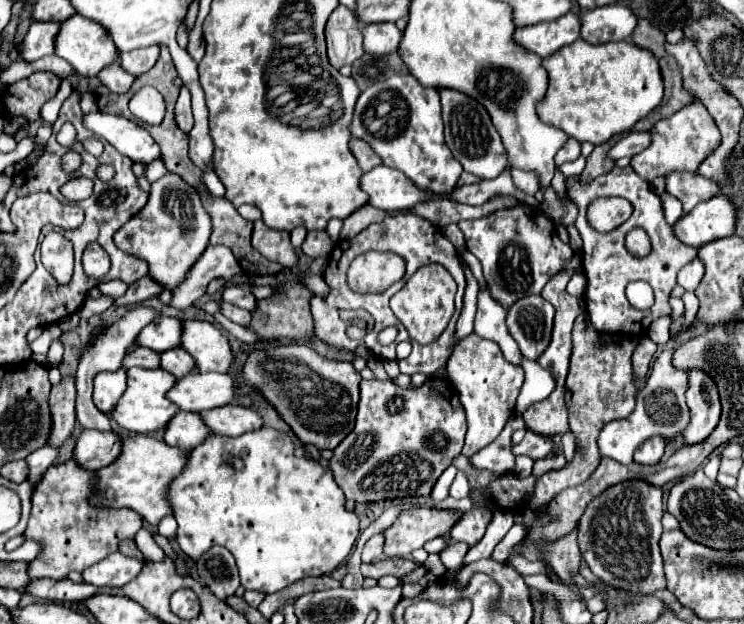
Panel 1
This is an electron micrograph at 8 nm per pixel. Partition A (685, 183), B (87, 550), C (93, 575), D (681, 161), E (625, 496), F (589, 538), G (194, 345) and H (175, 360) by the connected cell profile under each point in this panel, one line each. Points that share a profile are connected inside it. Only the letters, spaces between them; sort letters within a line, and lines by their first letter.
A
B
C
D
E F
G
H

